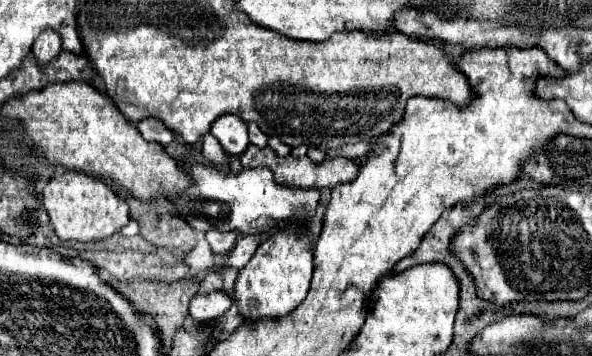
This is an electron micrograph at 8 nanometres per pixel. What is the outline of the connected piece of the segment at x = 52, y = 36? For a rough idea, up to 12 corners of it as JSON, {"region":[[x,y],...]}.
{"region":[[44,32],[32,46],[38,66],[60,54],[60,36]]}

